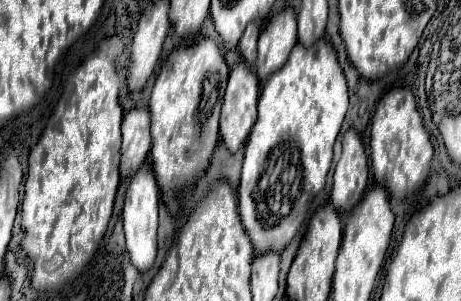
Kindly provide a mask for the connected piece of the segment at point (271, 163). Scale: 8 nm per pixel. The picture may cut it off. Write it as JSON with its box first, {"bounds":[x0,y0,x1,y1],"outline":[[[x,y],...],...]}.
{"bounds":[237,39,349,255],"outline":[[[319,39],[311,47],[297,43],[287,63],[277,73],[273,73],[273,77],[267,77],[267,81],[261,85],[257,105],[259,115],[245,143],[241,183],[237,189],[239,215],[257,255],[265,251],[283,251],[283,247],[289,245],[289,241],[301,227],[303,219],[307,217],[311,199],[325,187],[325,177],[333,161],[333,143],[339,135],[347,105],[349,95],[345,75],[337,61],[337,53],[327,39]]]}

